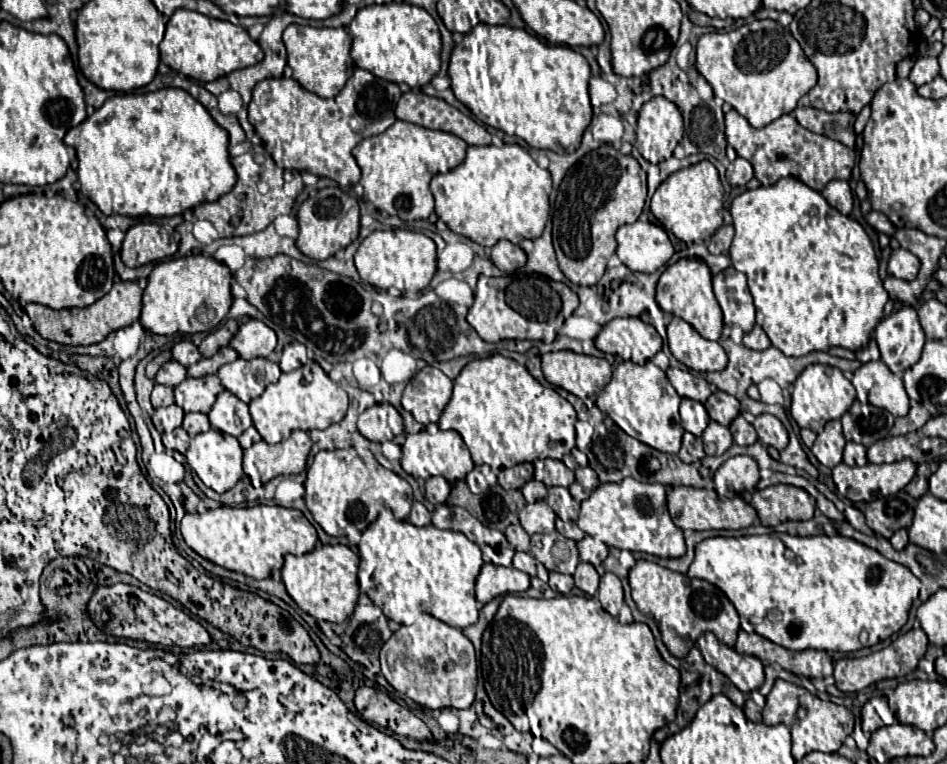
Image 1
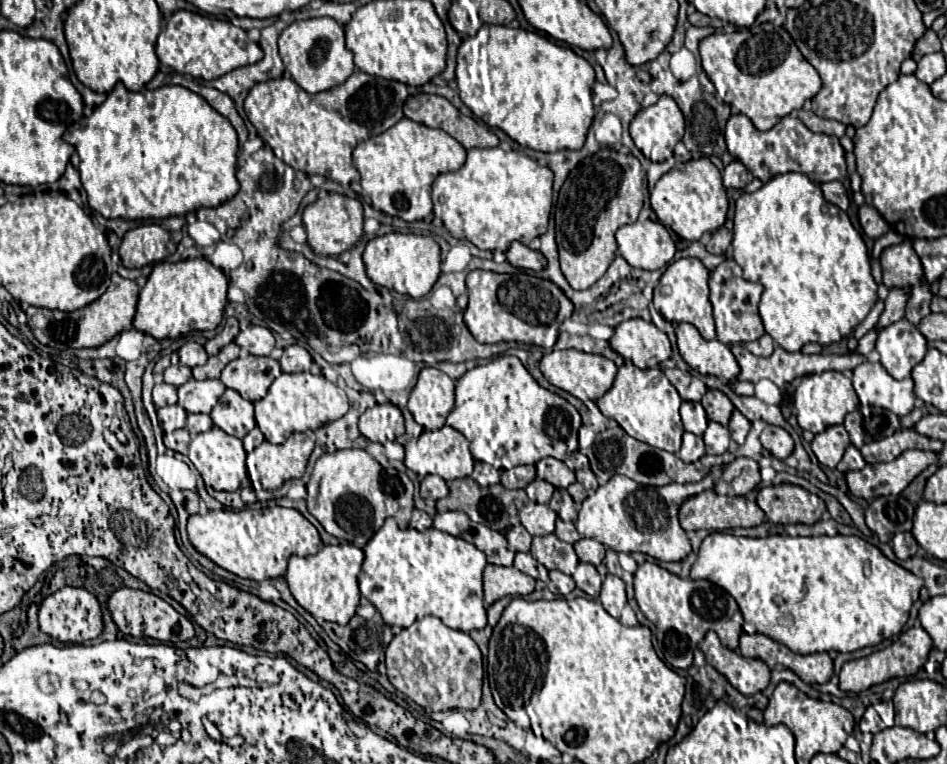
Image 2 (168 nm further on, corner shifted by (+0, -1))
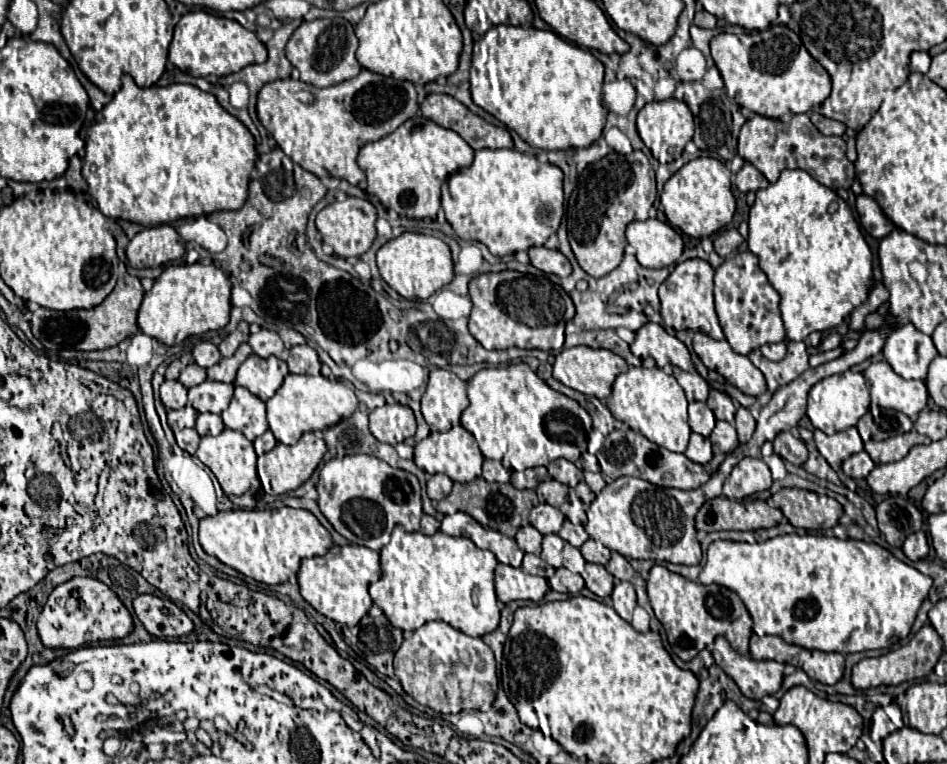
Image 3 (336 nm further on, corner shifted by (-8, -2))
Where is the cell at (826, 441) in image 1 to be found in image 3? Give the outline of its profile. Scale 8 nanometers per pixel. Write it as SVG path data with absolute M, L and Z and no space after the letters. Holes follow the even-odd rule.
M850 427L846 431L838 431L834 435L826 435L820 429L814 431L814 445L820 451L820 455L830 463L830 467L840 467L844 459L864 449L862 439L856 431L856 427Z

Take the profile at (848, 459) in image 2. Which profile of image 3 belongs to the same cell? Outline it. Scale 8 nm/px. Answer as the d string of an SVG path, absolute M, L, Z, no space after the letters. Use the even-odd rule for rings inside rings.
M860 451L848 458L841 467L843 473L854 479L866 478L866 475L874 469L874 461L866 451Z

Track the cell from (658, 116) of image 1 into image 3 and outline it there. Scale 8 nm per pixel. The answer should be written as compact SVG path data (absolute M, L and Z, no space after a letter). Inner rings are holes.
M666 99L666 101L652 101L646 103L640 113L638 113L638 121L636 121L640 139L644 141L644 145L652 151L652 155L660 161L660 163L670 163L680 159L684 145L692 139L694 135L694 117L692 111L688 109L688 105L684 101L678 99Z

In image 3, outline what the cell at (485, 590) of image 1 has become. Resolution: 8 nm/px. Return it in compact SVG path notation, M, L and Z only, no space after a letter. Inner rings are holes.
M498 563L496 567L496 595L502 603L532 599L540 601L550 591L550 585L544 577L528 575L522 569Z

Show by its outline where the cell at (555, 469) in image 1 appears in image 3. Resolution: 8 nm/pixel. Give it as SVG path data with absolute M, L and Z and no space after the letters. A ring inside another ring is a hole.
M556 459L554 463L550 463L548 473L568 487L576 487L582 481L582 471L572 461L566 459Z

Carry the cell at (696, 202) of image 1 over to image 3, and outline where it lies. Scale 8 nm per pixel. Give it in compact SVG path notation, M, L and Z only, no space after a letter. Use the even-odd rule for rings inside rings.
M698 157L666 181L660 203L672 227L678 227L690 237L710 237L732 221L736 209L732 195L732 173L714 157Z

